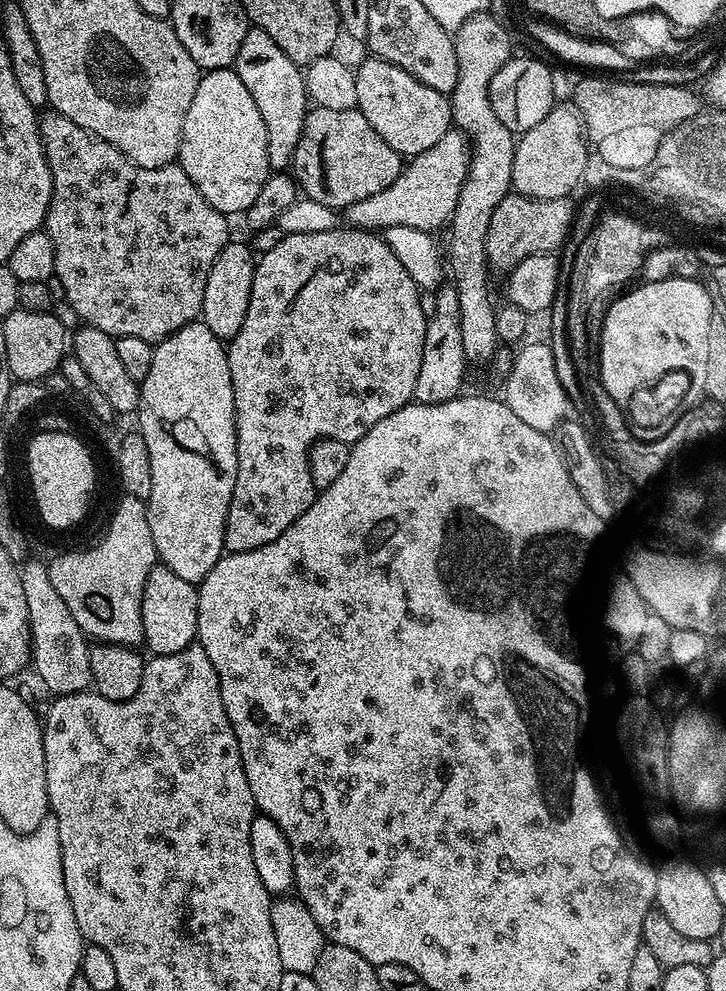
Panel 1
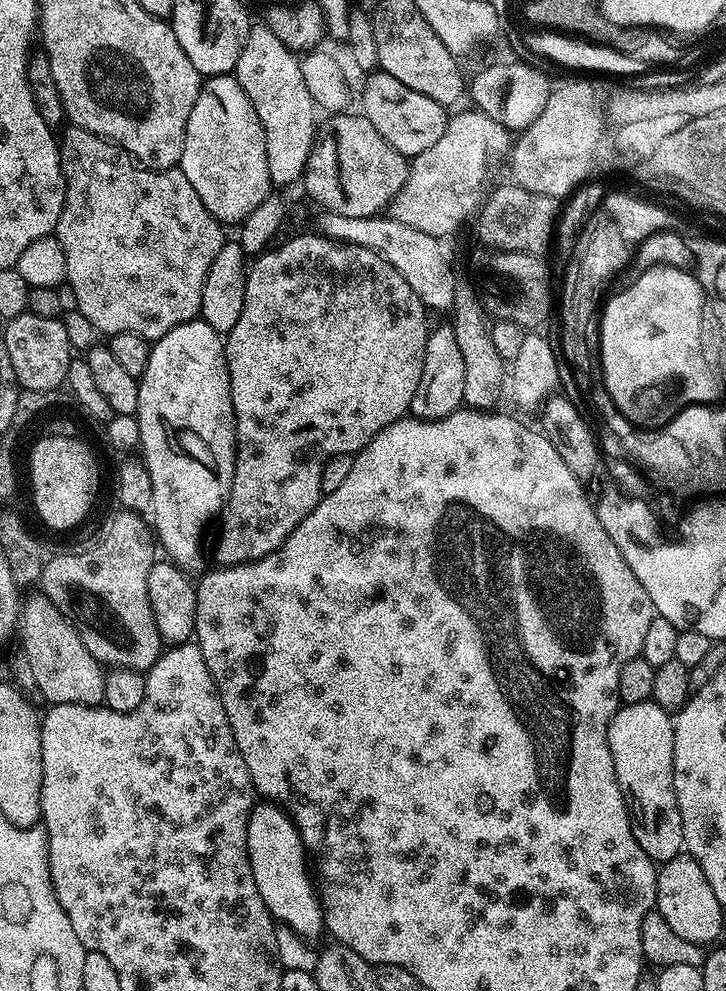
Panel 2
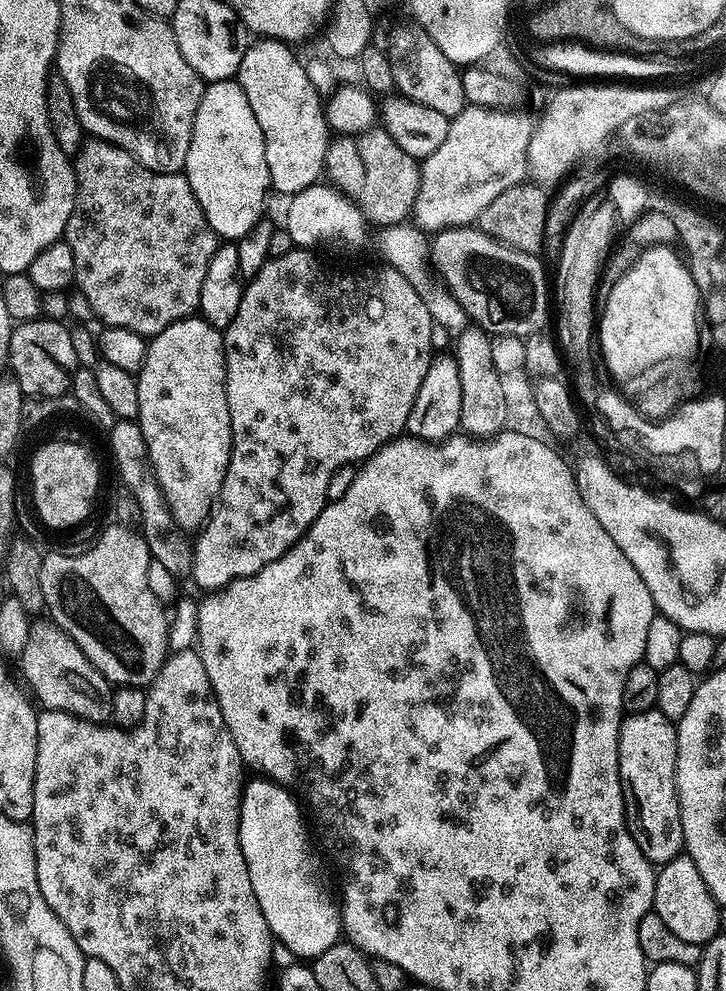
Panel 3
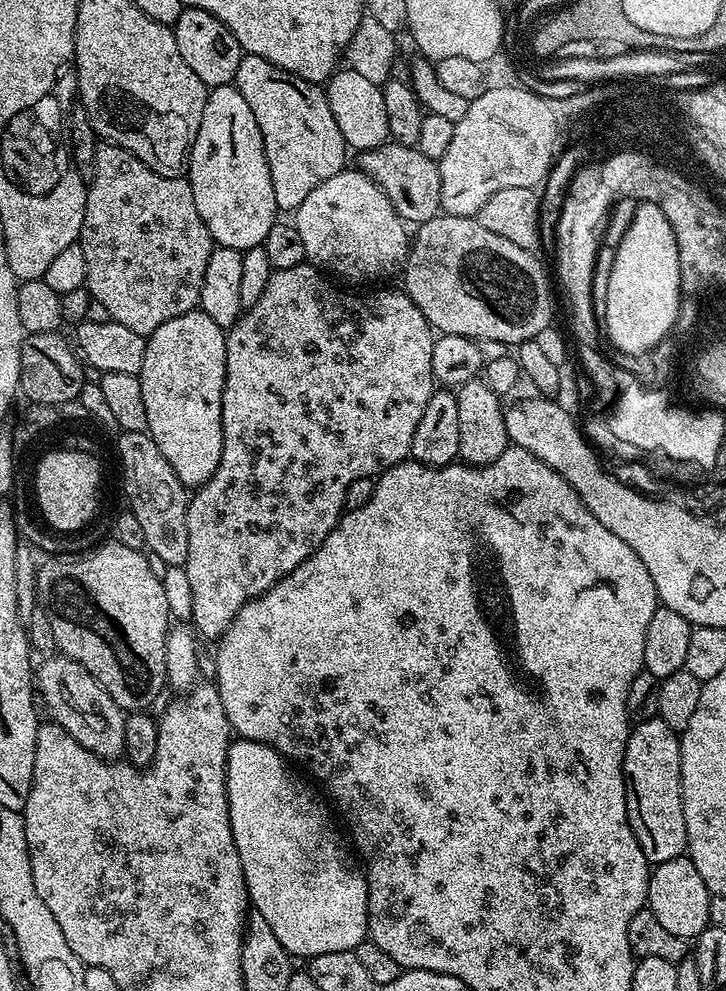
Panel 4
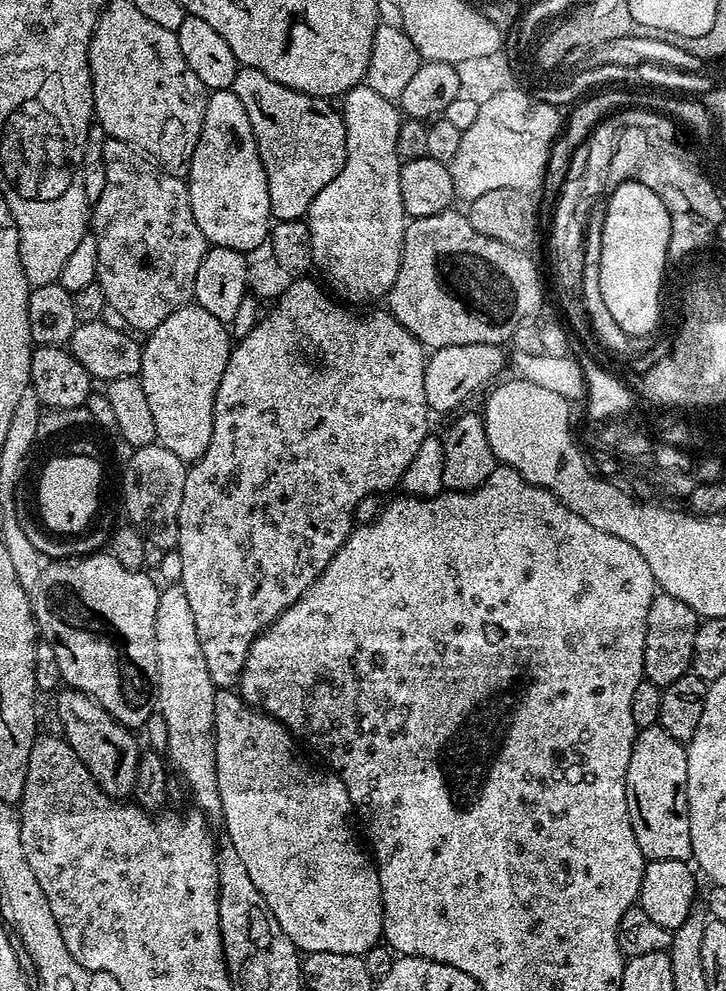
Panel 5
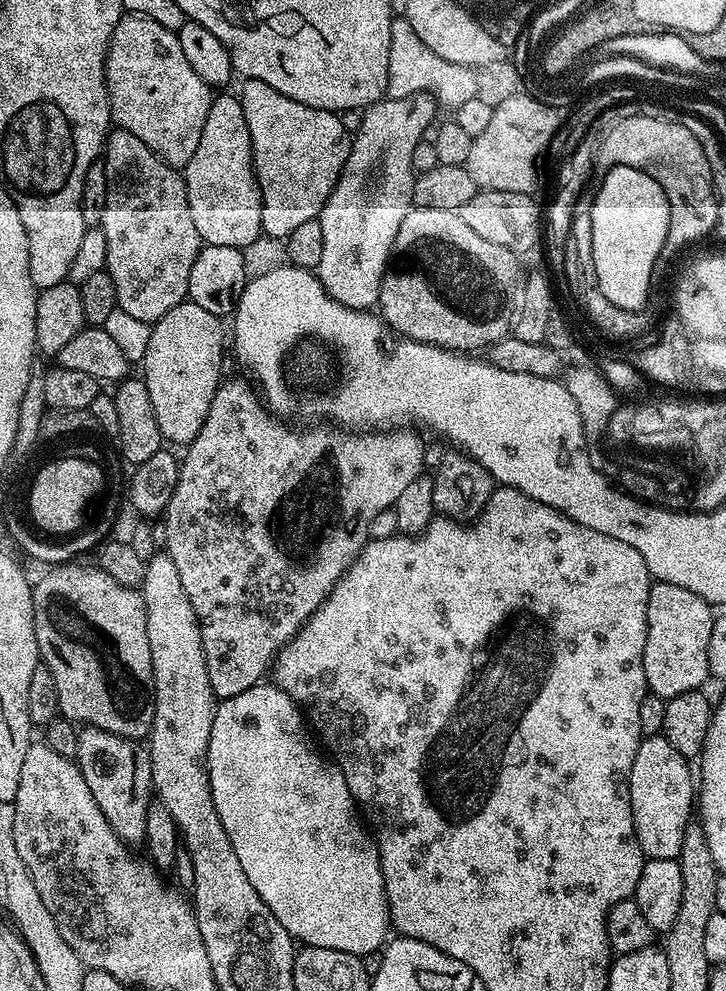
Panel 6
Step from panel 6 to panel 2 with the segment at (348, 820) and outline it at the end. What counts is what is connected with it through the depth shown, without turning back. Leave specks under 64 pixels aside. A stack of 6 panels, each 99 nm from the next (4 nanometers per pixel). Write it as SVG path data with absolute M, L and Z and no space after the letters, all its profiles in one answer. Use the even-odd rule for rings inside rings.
M257 803L248 813L248 857L250 858L250 870L254 874L254 882L258 882L258 894L262 894L262 902L266 906L266 910L270 910L273 920L296 932L300 937L312 938L310 936L316 936L320 931L322 933L325 931L326 923L317 885L314 880L312 884L311 878L308 877L310 860L306 855L300 832L296 828L295 822L292 821L292 817L279 803L260 803Z

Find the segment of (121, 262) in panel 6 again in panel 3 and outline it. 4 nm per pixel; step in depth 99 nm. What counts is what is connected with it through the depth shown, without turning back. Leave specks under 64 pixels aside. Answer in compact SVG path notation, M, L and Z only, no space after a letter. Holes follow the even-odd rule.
M95 138L85 139L80 147L79 154L74 157L76 170L76 205L72 211L70 222L66 226L63 239L68 242L74 254L75 287L93 306L93 314L97 321L103 322L109 328L129 328L145 338L158 335L166 326L170 326L179 320L187 320L188 317L197 315L200 307L200 295L202 294L202 281L206 279L206 270L210 266L210 258L214 258L218 247L216 231L206 222L206 214L202 214L202 206L198 206L198 198L194 198L194 190L190 190L190 182L187 176L180 172L155 172L146 166L142 166L126 150L122 150L117 144L110 144L107 140Z

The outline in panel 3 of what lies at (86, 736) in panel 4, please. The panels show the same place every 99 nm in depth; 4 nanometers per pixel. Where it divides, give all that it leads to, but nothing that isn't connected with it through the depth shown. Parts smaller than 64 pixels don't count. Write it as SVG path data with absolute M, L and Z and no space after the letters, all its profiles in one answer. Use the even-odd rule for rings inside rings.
M38 623L31 625L26 648L18 655L20 668L24 671L23 683L30 692L32 687L31 695L37 701L40 699L45 709L53 708L94 724L103 725L111 721L113 685L94 667L90 658L78 650L74 638L70 638L56 624Z

